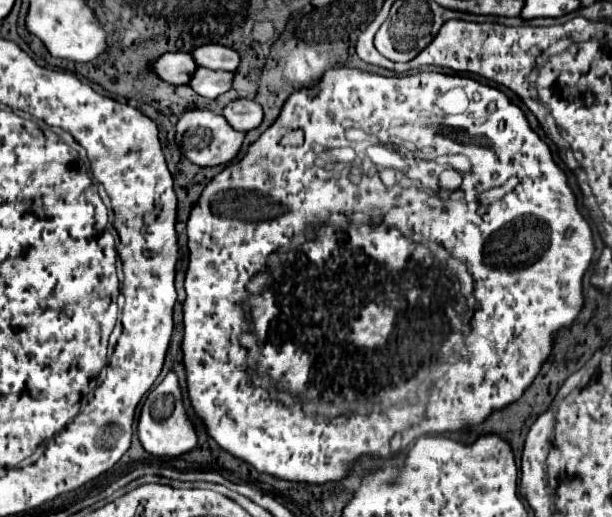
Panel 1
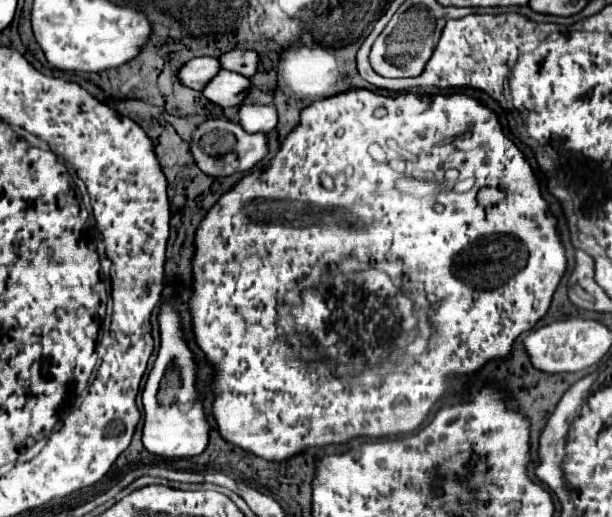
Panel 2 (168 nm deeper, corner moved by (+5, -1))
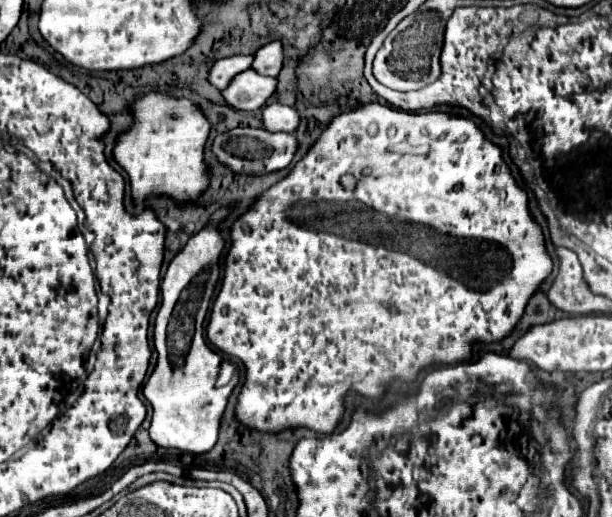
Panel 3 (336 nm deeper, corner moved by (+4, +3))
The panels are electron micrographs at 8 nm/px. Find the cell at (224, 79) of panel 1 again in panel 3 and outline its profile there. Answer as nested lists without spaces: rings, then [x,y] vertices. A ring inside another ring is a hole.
[[[247,70],[235,76],[235,82],[227,90],[223,90],[223,98],[237,110],[257,112],[267,100],[275,94],[277,78],[267,78],[257,74],[255,70]]]

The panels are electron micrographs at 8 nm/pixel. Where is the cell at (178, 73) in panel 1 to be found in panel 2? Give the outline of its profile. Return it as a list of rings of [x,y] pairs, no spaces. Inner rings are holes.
[[[192,58],[178,70],[178,78],[180,78],[180,84],[192,90],[202,90],[202,84],[214,78],[218,70],[220,66],[216,58]]]

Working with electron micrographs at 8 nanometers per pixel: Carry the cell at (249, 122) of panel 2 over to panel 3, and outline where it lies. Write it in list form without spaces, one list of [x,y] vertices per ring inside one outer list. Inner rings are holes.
[[[273,102],[263,108],[261,120],[269,132],[293,132],[293,130],[297,130],[301,118],[295,108]]]

